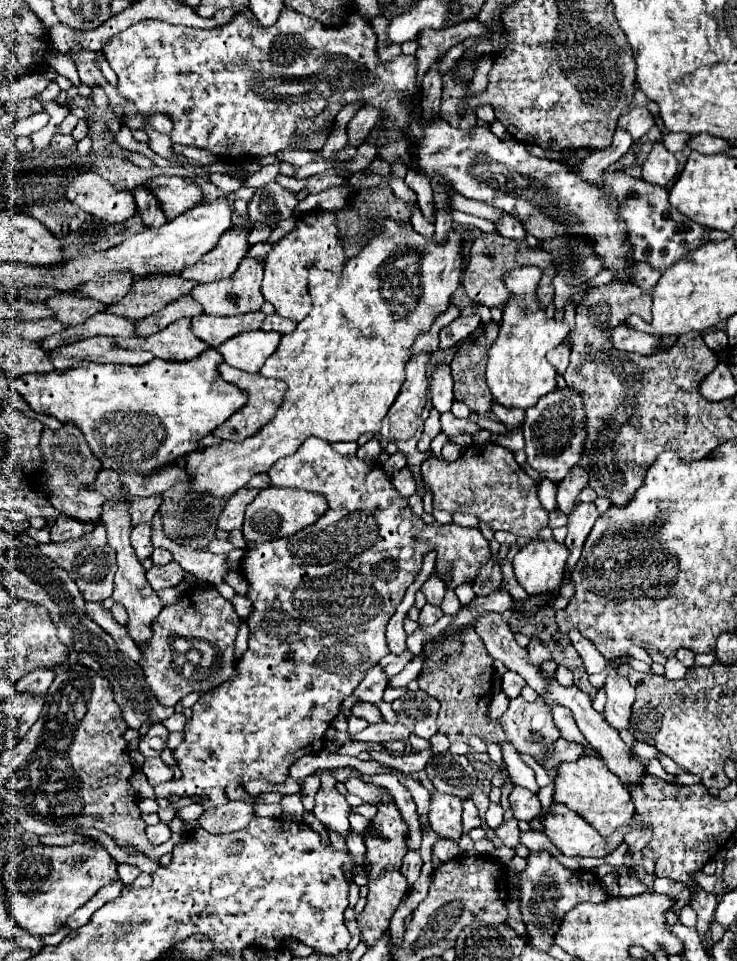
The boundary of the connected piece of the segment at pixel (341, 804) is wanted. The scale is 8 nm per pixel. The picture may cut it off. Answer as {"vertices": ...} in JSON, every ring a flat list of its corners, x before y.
{"vertices":[[317,769,315,773,321,779,321,789,317,791,313,813,321,823,325,823,331,833,337,833,345,839,347,835,351,835,351,827,347,821,351,805,341,793,337,793,333,769]]}

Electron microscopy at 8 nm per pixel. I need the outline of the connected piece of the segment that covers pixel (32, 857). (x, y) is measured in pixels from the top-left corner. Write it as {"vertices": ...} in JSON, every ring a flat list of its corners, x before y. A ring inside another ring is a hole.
{"vertices":[[73,843,67,847,35,845,25,849,23,865,7,867,3,883,9,893,9,911,31,935,43,937,59,931,67,917,83,907,103,885,117,877,117,863,101,845]]}

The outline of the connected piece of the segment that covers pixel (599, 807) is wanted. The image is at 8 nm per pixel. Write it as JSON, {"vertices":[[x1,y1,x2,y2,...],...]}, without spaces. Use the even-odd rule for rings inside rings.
{"vertices":[[583,755,573,763,561,763,557,769,555,779,555,795,553,801,567,805,571,811,579,813,587,823,591,823,603,837,609,837,619,827,629,825,635,813,635,805,631,803,631,795,627,785,623,785,611,771,601,757]]}

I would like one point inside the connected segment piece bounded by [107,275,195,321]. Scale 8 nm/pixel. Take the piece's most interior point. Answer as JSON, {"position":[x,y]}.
{"position":[149,295]}

